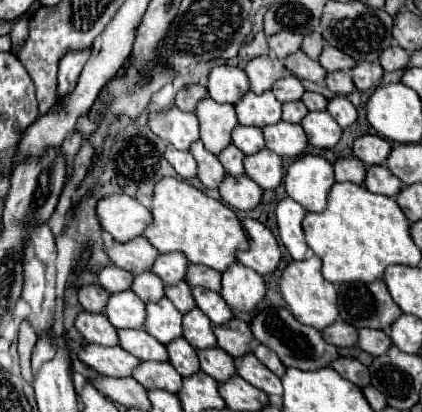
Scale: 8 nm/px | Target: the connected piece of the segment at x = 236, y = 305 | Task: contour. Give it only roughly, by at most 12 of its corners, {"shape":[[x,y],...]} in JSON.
{"shape":[[240,263],[222,273],[220,295],[236,311],[262,301],[264,279]]}

